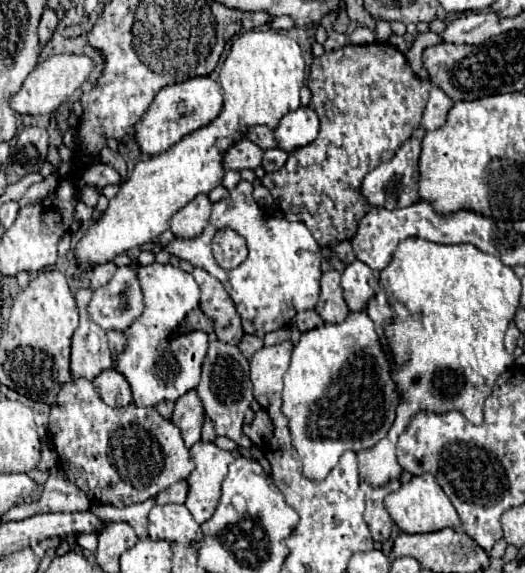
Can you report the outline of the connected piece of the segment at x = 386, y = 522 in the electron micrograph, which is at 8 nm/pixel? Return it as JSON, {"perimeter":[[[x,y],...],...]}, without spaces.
{"perimeter":[[[359,476],[359,489],[361,481],[361,490],[365,495],[365,511],[363,511],[363,519],[365,523],[369,525],[369,531],[373,535],[375,541],[387,541],[389,535],[391,535],[391,529],[393,529],[393,519],[391,515],[387,513],[385,505],[383,505],[383,499],[385,495],[389,495],[391,491],[397,491],[401,487],[399,479],[391,479],[389,483],[381,485],[381,487],[373,487],[369,485],[365,479]]]}

